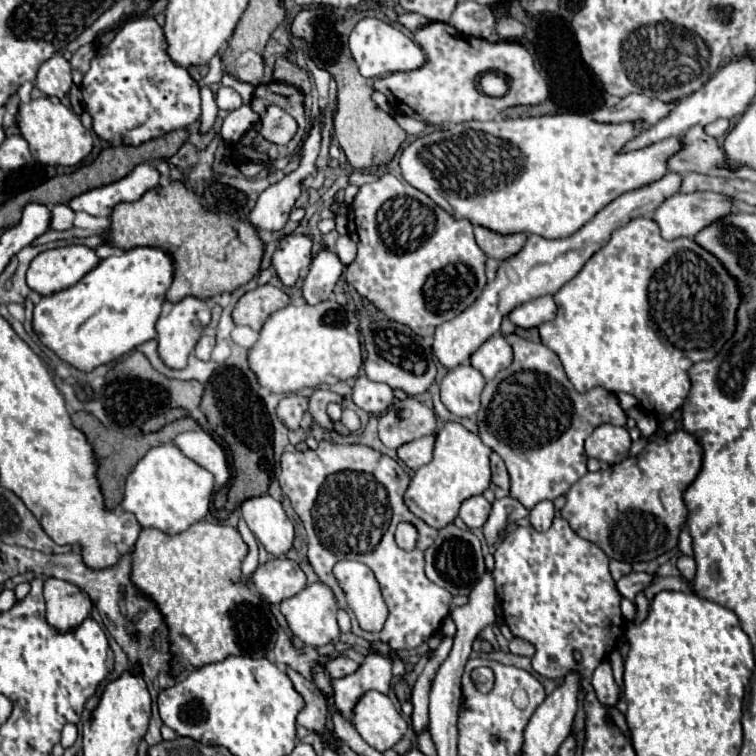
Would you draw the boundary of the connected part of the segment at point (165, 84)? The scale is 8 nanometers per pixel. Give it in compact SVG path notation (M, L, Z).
M148 16L129 19L115 39L97 51L83 77L81 93L93 117L93 131L113 145L141 145L195 123L201 113L197 81L171 61L163 27Z

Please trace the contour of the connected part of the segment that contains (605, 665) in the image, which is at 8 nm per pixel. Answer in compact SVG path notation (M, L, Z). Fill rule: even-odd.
M605 659L605 661L601 661L597 665L597 669L593 673L591 685L593 685L595 693L597 693L597 699L603 705L611 707L611 705L617 703L617 699L619 699L619 687L613 681L613 669L611 669L611 661L609 659Z

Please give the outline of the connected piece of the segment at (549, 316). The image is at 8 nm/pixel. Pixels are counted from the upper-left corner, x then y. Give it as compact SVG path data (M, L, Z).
M543 295L539 299L527 301L517 309L513 309L509 319L517 327L529 329L529 327L539 327L541 323L547 323L547 321L553 321L555 311L557 311L557 305L553 301L553 295Z

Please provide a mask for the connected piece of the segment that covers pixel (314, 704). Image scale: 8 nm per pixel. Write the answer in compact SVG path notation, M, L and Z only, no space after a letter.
M287 669L285 671L289 675L289 679L293 681L293 687L303 695L305 699L305 709L299 713L297 723L305 725L305 729L315 731L317 735L321 735L325 749L335 749L335 739L331 735L331 731L327 729L327 705L325 705L325 697L321 695L321 691L315 687L313 681L301 677L297 671Z

